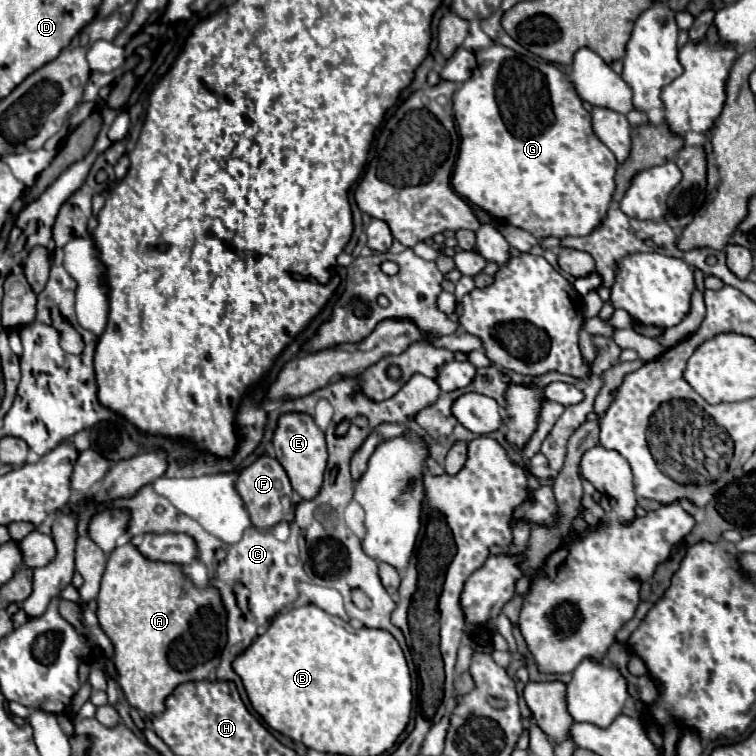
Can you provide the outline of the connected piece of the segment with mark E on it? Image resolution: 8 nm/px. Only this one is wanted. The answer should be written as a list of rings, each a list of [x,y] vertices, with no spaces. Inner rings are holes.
[[[288,412],[278,418],[276,430],[272,438],[275,448],[276,458],[286,470],[292,488],[304,498],[310,500],[320,492],[322,478],[324,478],[324,468],[327,466],[327,446],[325,434],[316,426],[314,418],[310,414],[302,412]]]

